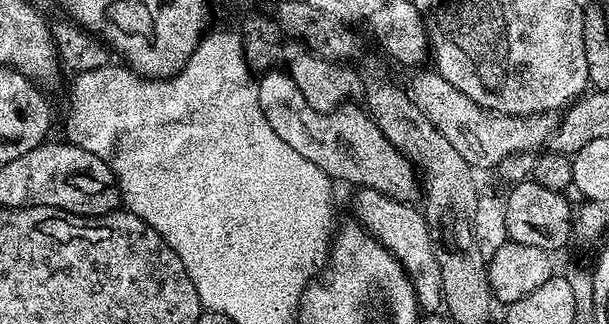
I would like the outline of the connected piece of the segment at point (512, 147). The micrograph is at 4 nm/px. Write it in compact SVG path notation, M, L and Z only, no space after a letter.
M435 70L414 75L411 82L408 82L408 89L418 108L430 118L431 124L450 142L450 146L453 146L462 158L466 158L466 162L473 170L480 170L480 168L495 169L506 158L535 153L535 148L541 147L540 149L543 149L551 141L552 135L556 133L558 120L553 113L539 112L533 116L505 116L503 112L492 112L489 108L475 104L457 87L450 86L449 82Z

